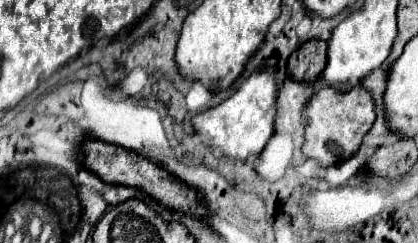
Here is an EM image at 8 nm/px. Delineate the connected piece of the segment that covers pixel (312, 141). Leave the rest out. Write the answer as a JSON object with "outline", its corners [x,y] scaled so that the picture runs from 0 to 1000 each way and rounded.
{"outline":[[[778,354],[749,387],[730,444],[730,593],[725,634],[739,658],[754,658],[763,683],[797,683],[840,650],[859,601],[868,560],[888,535],[897,502],[897,444],[888,387],[854,354],[835,379],[801,379]]]}

